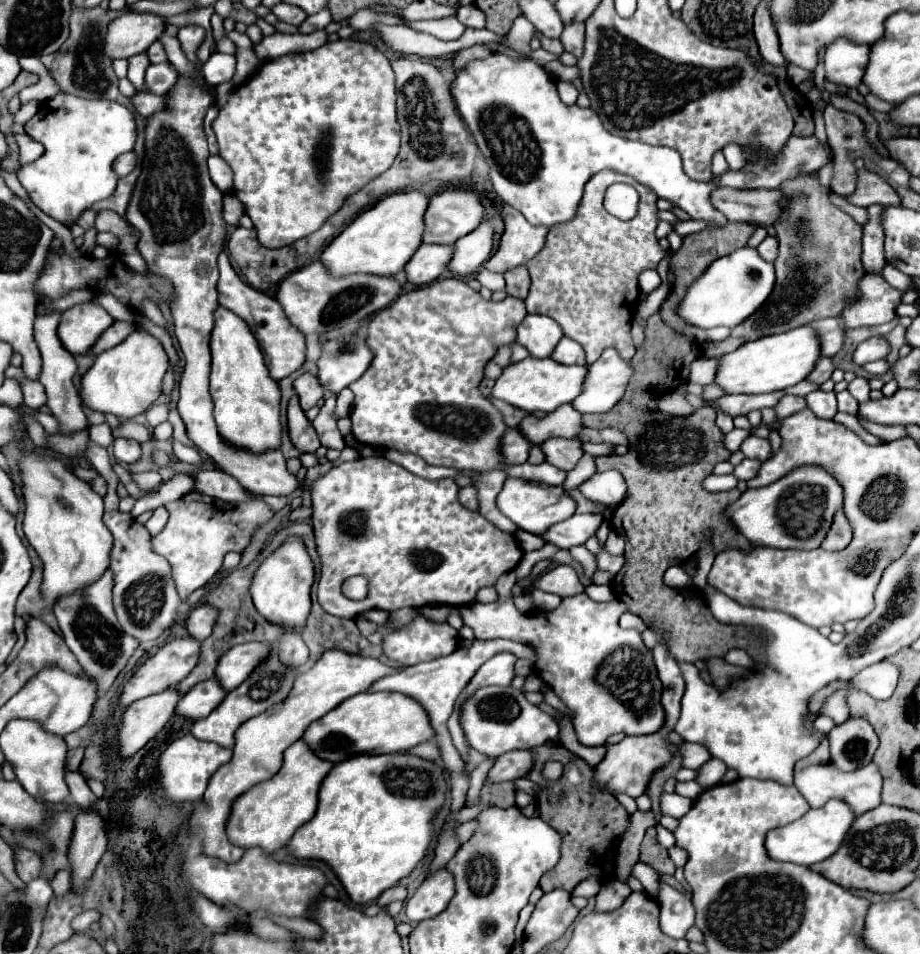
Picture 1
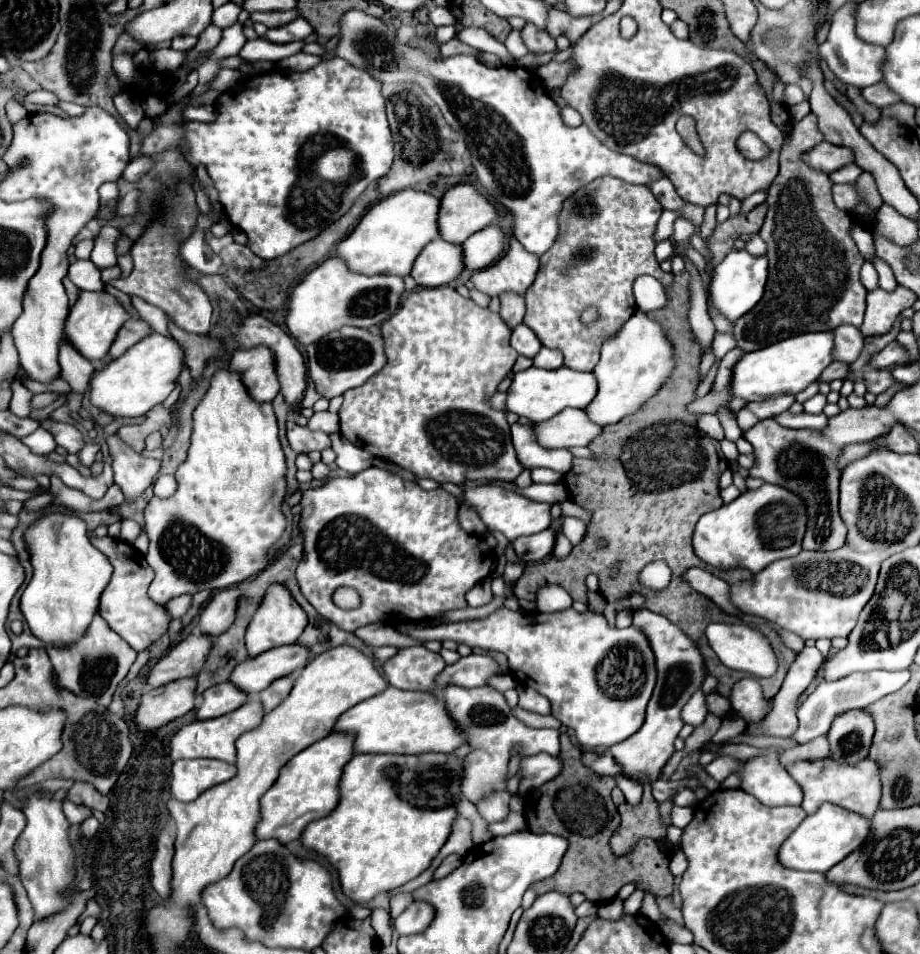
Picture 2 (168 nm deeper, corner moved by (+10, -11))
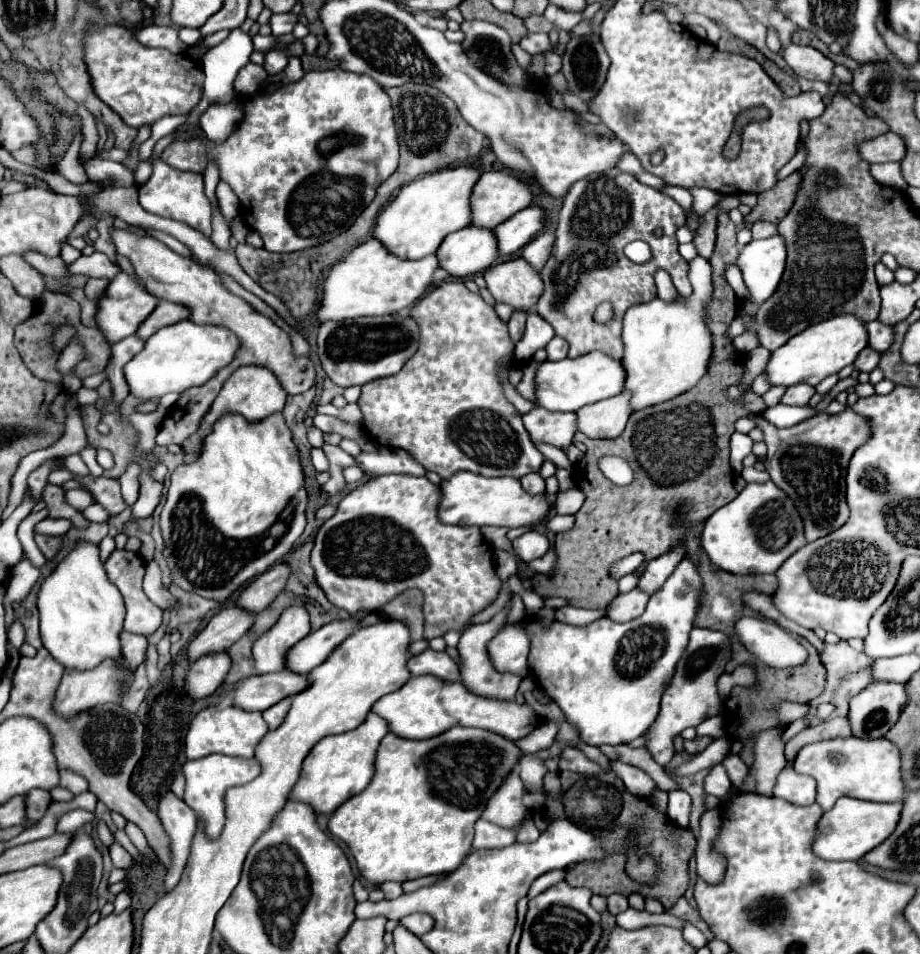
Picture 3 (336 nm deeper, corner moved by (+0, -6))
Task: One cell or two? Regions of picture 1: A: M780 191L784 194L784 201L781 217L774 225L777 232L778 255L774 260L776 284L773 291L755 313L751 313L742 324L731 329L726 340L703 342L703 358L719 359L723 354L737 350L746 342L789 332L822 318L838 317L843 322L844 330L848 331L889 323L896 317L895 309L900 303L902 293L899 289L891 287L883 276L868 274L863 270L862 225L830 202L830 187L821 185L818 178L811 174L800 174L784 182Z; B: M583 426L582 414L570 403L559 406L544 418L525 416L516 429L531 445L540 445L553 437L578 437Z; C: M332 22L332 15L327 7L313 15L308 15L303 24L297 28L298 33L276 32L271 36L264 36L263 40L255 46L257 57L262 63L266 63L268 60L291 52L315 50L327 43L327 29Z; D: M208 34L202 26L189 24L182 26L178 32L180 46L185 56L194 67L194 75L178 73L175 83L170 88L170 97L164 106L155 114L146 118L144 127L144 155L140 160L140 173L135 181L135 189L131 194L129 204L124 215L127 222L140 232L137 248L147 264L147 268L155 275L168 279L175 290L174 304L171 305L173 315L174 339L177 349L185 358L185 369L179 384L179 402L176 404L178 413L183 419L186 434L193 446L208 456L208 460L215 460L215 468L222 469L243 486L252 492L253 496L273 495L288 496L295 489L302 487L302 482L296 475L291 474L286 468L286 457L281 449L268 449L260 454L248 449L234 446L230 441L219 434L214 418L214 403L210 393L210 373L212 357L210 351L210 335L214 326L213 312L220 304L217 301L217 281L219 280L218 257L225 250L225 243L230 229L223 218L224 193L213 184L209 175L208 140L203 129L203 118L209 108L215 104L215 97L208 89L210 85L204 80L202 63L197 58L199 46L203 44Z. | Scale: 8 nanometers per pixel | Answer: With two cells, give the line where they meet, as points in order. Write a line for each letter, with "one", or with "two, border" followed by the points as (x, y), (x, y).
A: two, border (865, 272), (858, 280), (854, 292), (845, 301), (842, 309), (837, 314), (838, 316)
B: one
C: two, border (326, 30), (323, 28), (310, 33), (298, 33)
D: one

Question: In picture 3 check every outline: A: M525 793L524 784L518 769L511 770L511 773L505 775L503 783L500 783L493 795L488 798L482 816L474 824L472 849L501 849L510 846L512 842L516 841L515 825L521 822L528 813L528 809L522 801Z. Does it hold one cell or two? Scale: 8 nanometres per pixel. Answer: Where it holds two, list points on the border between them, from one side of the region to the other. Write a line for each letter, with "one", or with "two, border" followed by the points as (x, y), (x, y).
A: two, border (480, 819), (493, 821), (496, 824), (513, 829)

